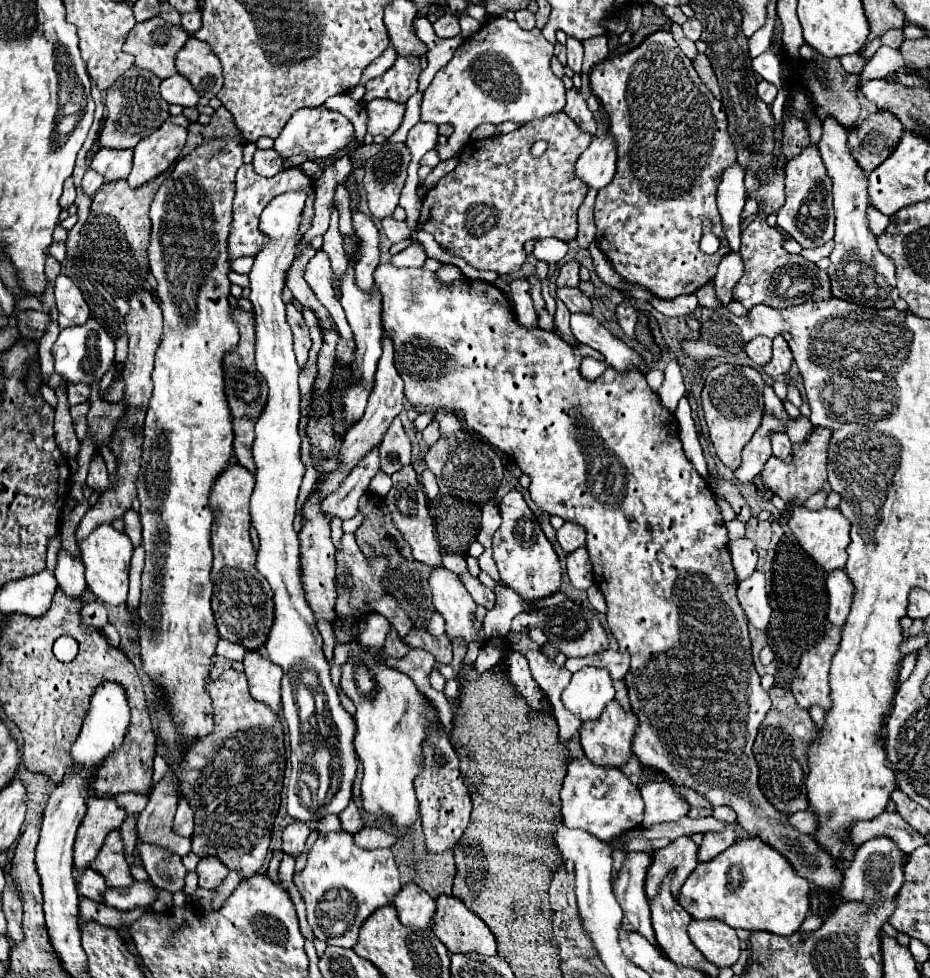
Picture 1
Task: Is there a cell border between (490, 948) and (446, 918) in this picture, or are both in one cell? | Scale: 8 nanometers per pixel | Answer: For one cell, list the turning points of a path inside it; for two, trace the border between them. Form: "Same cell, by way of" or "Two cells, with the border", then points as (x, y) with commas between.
Same cell, by way of (448, 918)

